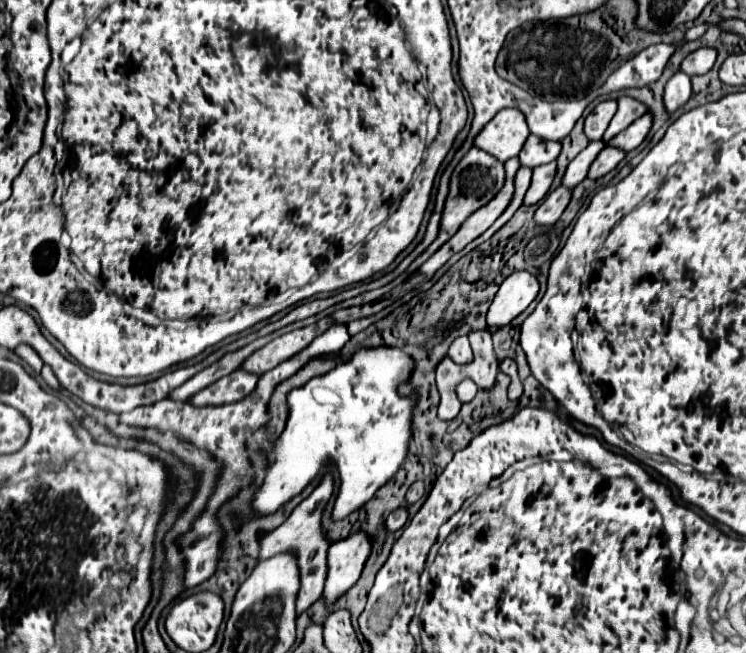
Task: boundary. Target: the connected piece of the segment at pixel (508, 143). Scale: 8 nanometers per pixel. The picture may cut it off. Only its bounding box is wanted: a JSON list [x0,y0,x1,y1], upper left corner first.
[475,109,529,163]

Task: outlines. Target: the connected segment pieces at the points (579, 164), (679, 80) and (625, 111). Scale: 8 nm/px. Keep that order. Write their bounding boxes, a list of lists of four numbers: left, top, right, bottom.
[[561,141,605,189],[663,73,691,113],[603,97,647,141]]

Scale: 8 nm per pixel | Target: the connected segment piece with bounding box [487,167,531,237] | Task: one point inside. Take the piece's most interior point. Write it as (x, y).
(523, 176)

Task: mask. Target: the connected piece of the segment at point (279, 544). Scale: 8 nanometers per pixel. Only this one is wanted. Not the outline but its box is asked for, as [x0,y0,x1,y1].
[257,475,333,615]

